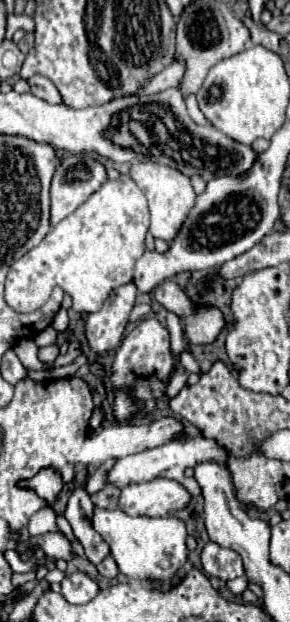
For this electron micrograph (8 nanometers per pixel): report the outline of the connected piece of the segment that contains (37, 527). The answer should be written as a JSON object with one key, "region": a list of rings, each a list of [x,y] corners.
{"region":[[[47,506],[47,508],[41,508],[37,514],[31,516],[29,520],[29,532],[31,536],[41,536],[41,534],[47,534],[47,532],[57,532],[57,522],[55,522],[55,512]]]}

